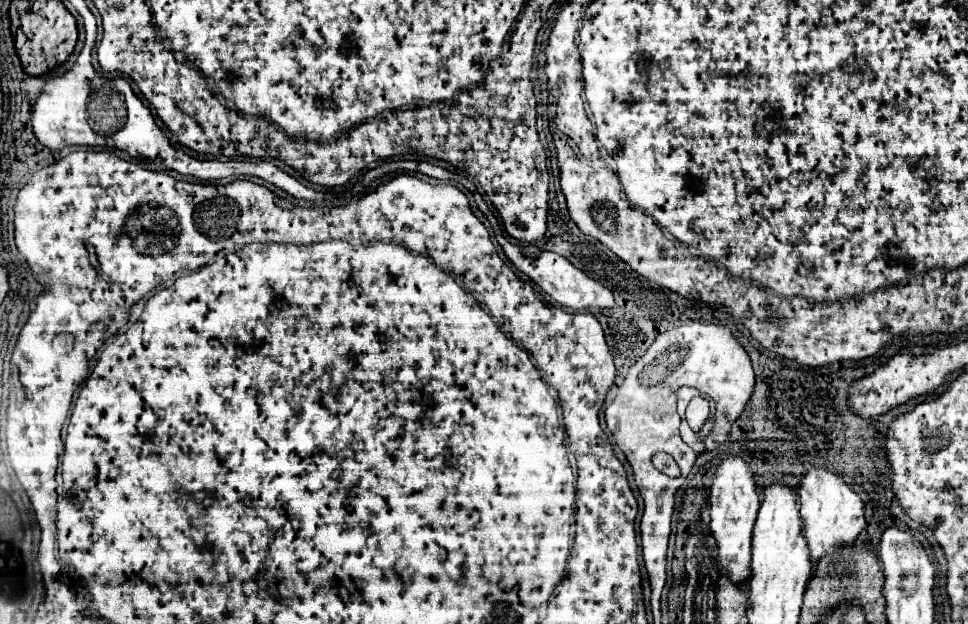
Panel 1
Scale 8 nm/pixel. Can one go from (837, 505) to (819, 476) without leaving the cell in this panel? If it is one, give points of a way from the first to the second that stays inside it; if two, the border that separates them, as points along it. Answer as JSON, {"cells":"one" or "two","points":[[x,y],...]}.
{"cells":"one","points":[[827,489]]}

